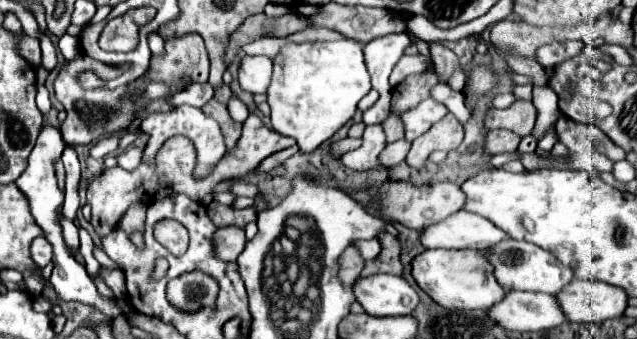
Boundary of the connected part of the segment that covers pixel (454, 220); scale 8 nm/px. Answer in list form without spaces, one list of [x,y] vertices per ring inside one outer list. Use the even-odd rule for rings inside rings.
[[[461,210],[421,232],[425,248],[491,248],[507,240],[507,234],[491,220]]]

